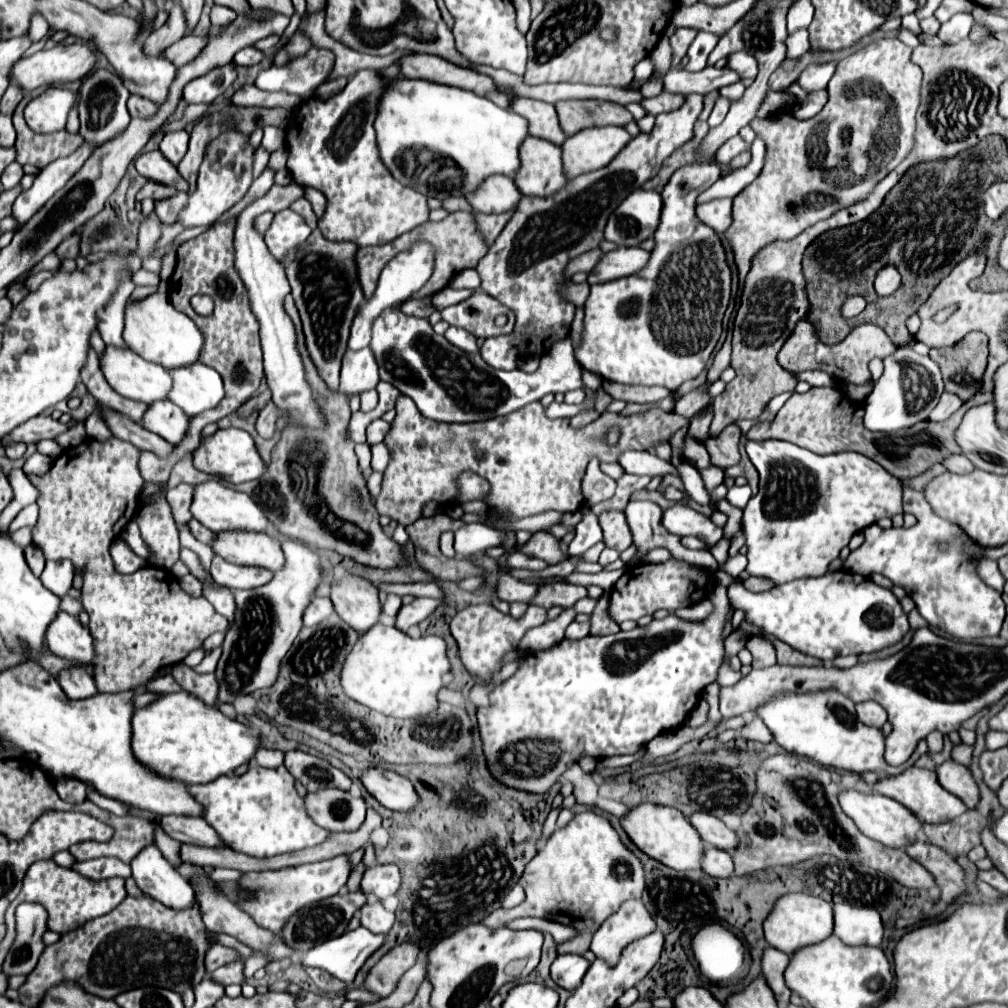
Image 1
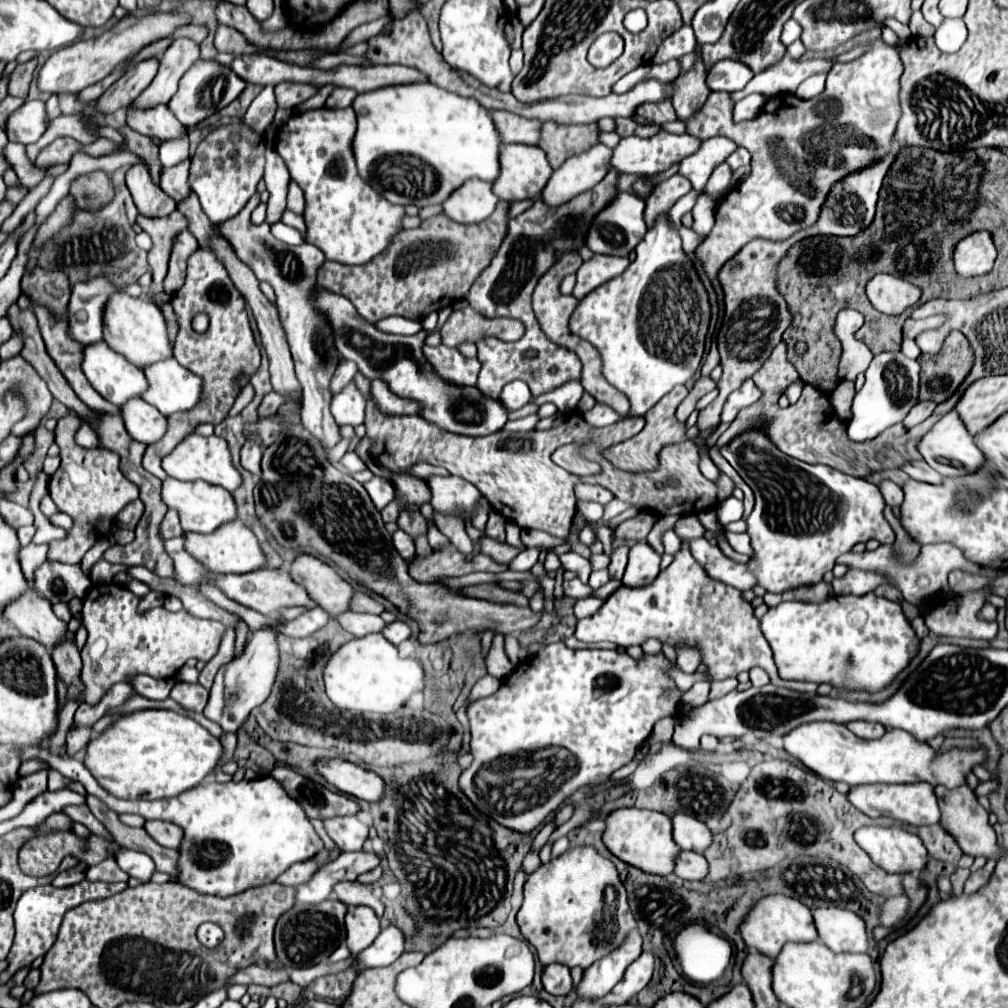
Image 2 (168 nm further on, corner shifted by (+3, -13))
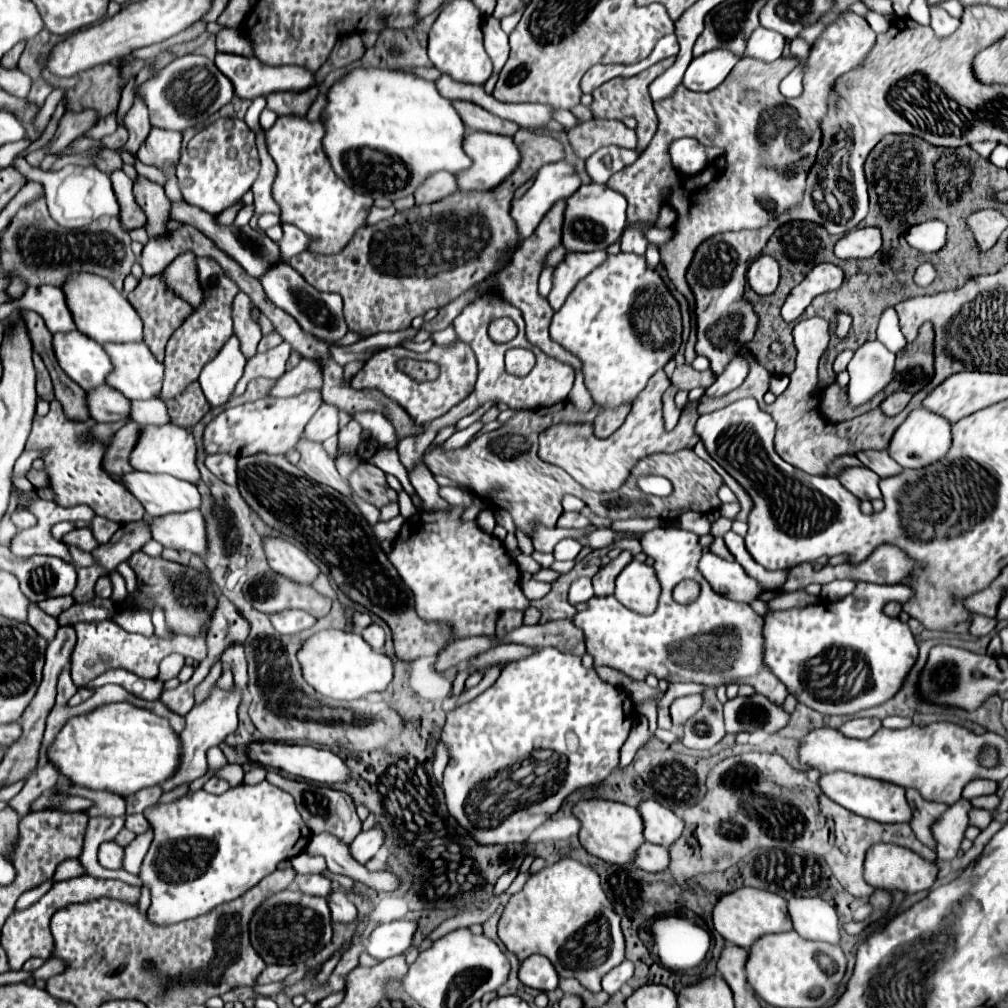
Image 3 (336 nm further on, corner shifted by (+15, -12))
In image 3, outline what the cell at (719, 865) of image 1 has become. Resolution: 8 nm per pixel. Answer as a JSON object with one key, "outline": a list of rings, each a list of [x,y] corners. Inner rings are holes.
{"outline":[[[641,844],[641,850],[635,852],[635,860],[633,864],[637,868],[643,868],[647,872],[655,872],[655,870],[665,870],[669,866],[669,856],[665,852],[665,848],[657,846],[657,844]]]}

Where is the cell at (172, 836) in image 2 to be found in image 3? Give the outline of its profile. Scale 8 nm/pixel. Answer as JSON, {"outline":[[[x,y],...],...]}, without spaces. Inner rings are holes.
{"outline":[[[131,814],[125,818],[125,828],[135,832],[135,834],[143,834],[149,828],[149,822],[143,814]]]}

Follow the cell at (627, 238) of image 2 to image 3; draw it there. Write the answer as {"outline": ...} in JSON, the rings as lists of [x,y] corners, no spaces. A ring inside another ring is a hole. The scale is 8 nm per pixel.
{"outline":[[[585,184],[585,186],[581,186],[573,196],[567,198],[561,244],[569,252],[605,250],[609,244],[613,244],[621,238],[621,234],[627,226],[625,210],[627,210],[625,196],[611,190],[609,186],[605,186],[605,184]]]}

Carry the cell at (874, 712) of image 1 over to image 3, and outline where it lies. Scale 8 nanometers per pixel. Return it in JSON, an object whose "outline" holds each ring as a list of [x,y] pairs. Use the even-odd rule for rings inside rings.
{"outline":[[[855,718],[845,722],[839,732],[847,738],[871,738],[881,728],[879,718]]]}

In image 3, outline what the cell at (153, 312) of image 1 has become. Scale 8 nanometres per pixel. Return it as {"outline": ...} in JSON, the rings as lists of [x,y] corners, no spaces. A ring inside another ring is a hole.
{"outline":[[[73,272],[65,278],[65,284],[61,286],[67,308],[73,316],[73,322],[79,332],[87,334],[99,344],[105,342],[141,342],[143,340],[143,324],[133,306],[127,302],[127,298],[109,284],[109,280],[89,274],[89,272]]]}

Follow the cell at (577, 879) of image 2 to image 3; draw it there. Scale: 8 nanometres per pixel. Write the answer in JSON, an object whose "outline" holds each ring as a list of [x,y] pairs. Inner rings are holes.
{"outline":[[[561,858],[553,866],[545,866],[541,872],[529,876],[523,890],[509,898],[499,920],[499,940],[519,960],[531,954],[543,954],[551,960],[561,978],[577,978],[581,986],[591,992],[601,992],[601,978],[625,960],[625,942],[619,926],[621,918],[615,914],[607,896],[603,894],[599,874],[571,858]]]}

